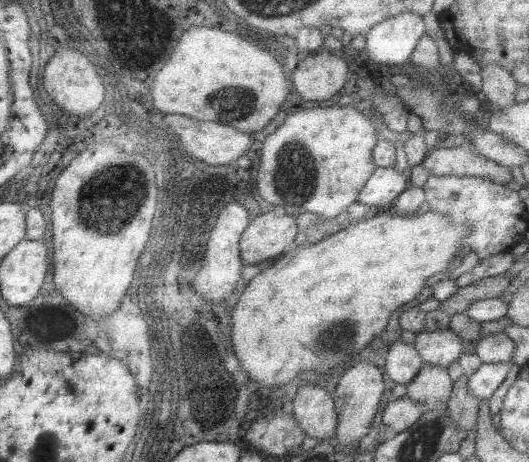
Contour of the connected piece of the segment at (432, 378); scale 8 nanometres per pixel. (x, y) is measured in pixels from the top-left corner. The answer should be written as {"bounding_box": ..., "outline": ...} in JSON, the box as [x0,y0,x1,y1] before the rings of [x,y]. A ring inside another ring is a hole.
{"bounding_box":[405,363,452,411],"outline":[[[423,363],[415,377],[405,385],[405,396],[420,403],[423,411],[444,409],[452,382],[445,367]]]}

